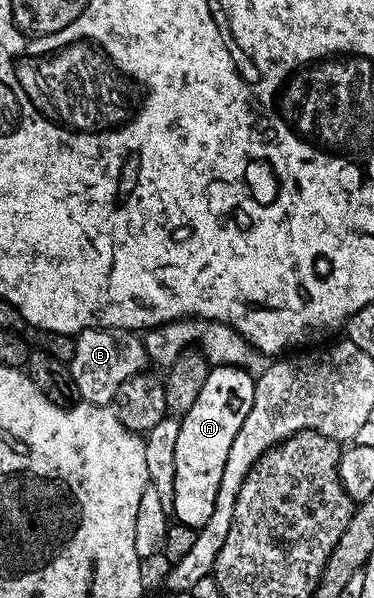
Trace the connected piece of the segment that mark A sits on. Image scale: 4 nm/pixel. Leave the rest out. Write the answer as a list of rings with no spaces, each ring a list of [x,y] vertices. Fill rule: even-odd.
[[[220,363],[212,367],[205,378],[205,386],[193,410],[179,420],[177,434],[177,458],[173,478],[173,516],[176,521],[198,530],[209,522],[213,514],[213,502],[217,502],[217,486],[221,486],[221,473],[225,471],[225,458],[229,458],[229,446],[253,406],[253,390],[256,377],[233,364]]]

